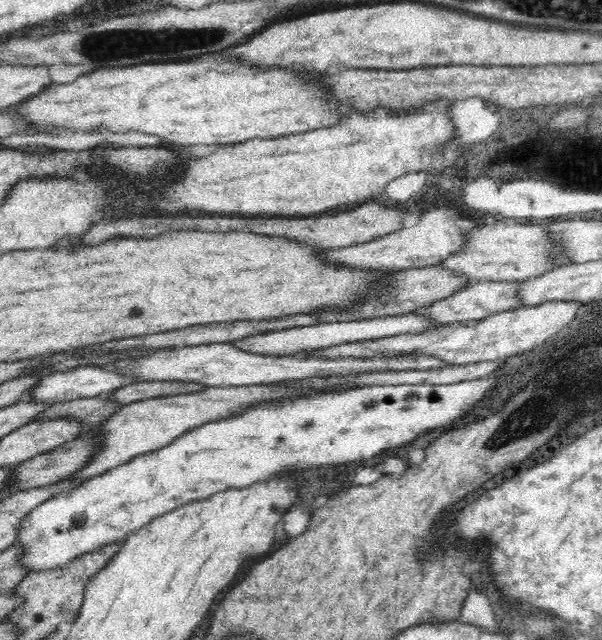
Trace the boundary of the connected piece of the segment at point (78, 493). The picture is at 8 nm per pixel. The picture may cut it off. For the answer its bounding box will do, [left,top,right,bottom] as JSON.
[16,377,498,571]

